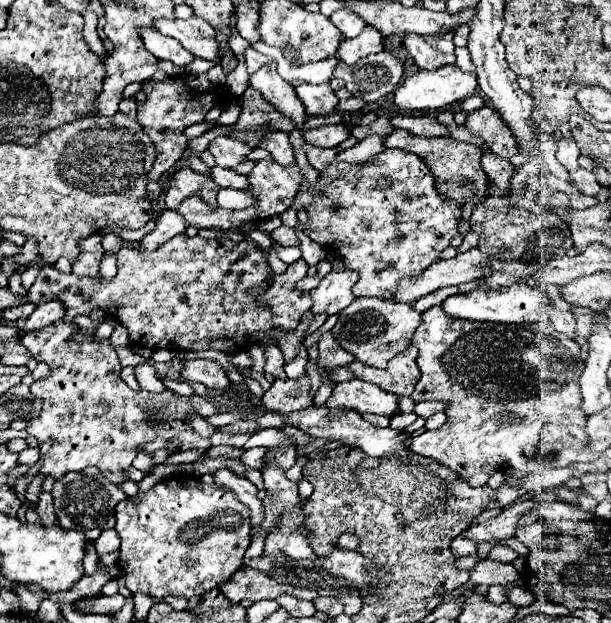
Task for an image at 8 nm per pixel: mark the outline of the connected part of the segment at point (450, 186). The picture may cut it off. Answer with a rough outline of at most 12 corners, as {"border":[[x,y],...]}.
{"border":[[395,129],[387,149],[415,153],[457,207],[489,197],[483,151]]}

